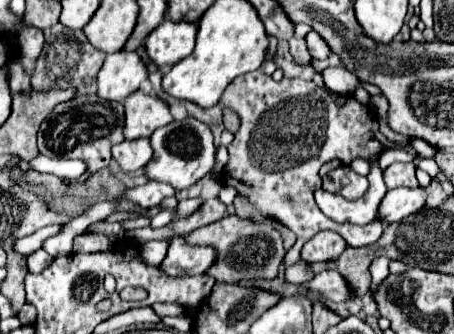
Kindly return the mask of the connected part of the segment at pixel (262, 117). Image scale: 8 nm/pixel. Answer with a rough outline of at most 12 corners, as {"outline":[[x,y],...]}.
{"outline":[[262,71],[222,105],[240,117],[222,183],[296,233],[372,245],[384,223],[330,221],[318,171],[374,161],[376,113],[326,85]]}

